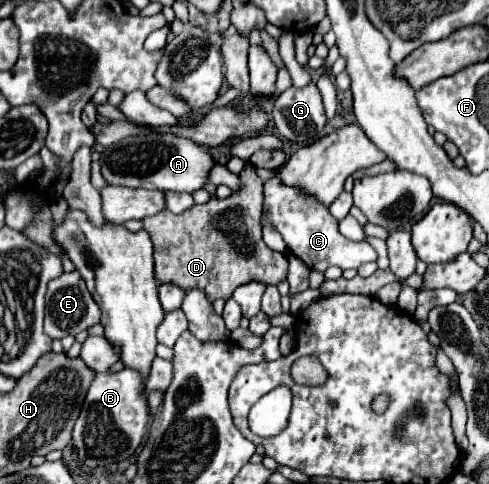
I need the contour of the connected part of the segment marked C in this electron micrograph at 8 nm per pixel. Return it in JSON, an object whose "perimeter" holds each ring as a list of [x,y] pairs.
{"perimeter":[[[265,182],[263,218],[269,218],[269,222],[273,222],[275,230],[283,236],[287,248],[297,258],[301,258],[309,270],[325,272],[329,266],[341,266],[342,270],[357,270],[361,264],[377,260],[377,252],[369,242],[347,240],[339,232],[337,220],[329,214],[329,210],[325,210],[323,206],[317,206],[317,202],[313,202],[311,198],[301,198],[297,190],[289,190],[289,186],[281,186],[281,182]]]}

